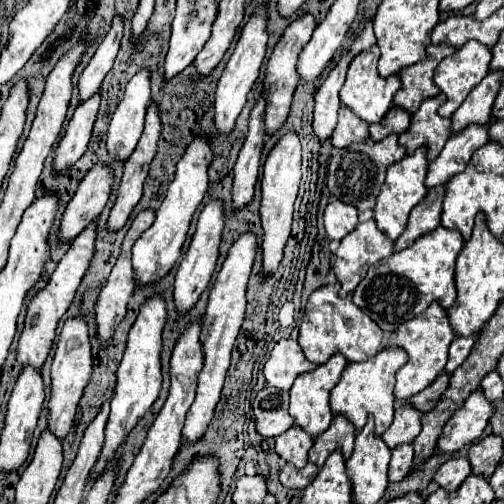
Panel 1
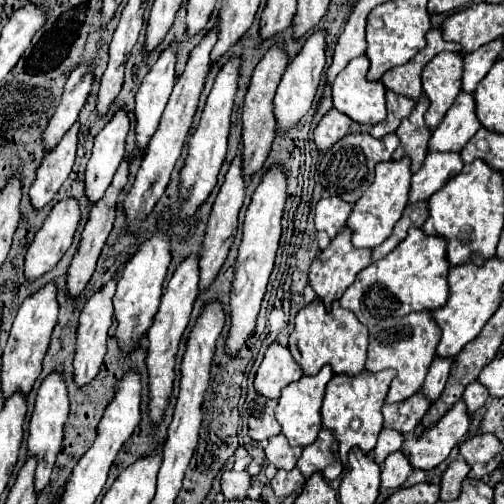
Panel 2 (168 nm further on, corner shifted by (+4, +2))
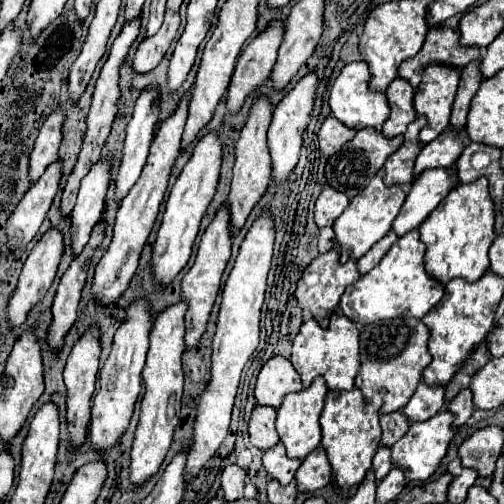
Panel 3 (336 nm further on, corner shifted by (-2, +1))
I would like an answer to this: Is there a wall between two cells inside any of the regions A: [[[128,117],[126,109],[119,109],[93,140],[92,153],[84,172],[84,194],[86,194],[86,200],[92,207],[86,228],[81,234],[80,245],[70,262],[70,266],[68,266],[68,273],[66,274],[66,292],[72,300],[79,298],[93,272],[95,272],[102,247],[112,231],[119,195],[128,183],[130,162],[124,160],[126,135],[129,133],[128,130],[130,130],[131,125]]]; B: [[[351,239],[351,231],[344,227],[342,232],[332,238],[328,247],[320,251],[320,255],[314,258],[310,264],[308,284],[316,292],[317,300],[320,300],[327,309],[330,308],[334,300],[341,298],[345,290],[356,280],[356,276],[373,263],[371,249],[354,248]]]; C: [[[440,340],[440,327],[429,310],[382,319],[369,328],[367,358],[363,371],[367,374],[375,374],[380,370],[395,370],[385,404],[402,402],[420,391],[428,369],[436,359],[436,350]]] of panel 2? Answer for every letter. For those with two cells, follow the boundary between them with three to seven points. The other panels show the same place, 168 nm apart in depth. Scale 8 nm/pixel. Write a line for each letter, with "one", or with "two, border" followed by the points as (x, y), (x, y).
A: two, border (124, 160), (113, 173), (111, 181), (94, 206)
B: one
C: one

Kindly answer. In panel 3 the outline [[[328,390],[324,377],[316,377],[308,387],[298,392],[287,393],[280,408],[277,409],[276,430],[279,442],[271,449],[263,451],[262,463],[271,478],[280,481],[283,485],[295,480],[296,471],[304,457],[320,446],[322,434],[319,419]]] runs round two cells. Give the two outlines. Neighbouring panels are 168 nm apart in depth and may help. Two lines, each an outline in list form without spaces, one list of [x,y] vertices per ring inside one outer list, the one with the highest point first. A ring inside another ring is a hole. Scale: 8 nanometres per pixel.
[[[319,376],[306,388],[298,392],[287,393],[280,408],[277,409],[276,430],[279,442],[285,446],[286,454],[291,458],[303,460],[316,447],[320,446],[322,439],[320,415],[324,407],[328,384],[324,377]]]
[[[278,442],[271,449],[263,451],[262,463],[271,478],[280,481],[283,485],[288,485],[295,480],[296,471],[302,464],[302,460],[288,457],[284,444]]]

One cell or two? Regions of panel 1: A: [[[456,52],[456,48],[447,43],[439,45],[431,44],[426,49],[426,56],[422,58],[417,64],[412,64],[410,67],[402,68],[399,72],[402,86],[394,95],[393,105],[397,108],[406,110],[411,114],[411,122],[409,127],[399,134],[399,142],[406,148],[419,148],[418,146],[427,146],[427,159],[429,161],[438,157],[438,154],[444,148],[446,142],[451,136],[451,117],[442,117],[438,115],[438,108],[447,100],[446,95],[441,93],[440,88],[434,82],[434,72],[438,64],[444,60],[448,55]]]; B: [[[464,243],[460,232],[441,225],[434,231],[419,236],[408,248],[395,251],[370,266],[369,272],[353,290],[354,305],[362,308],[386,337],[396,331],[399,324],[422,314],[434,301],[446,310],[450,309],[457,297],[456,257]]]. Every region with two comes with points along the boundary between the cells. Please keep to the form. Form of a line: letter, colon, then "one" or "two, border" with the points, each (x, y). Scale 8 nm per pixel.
A: two, border (441, 93), (427, 97), (411, 115)
B: one

